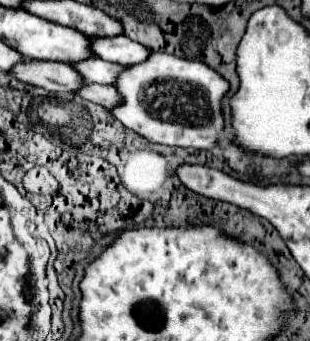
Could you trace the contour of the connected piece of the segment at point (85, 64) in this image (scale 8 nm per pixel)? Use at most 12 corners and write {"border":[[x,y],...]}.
{"border":[[101,58],[67,62],[85,82],[113,84],[119,64]]}

